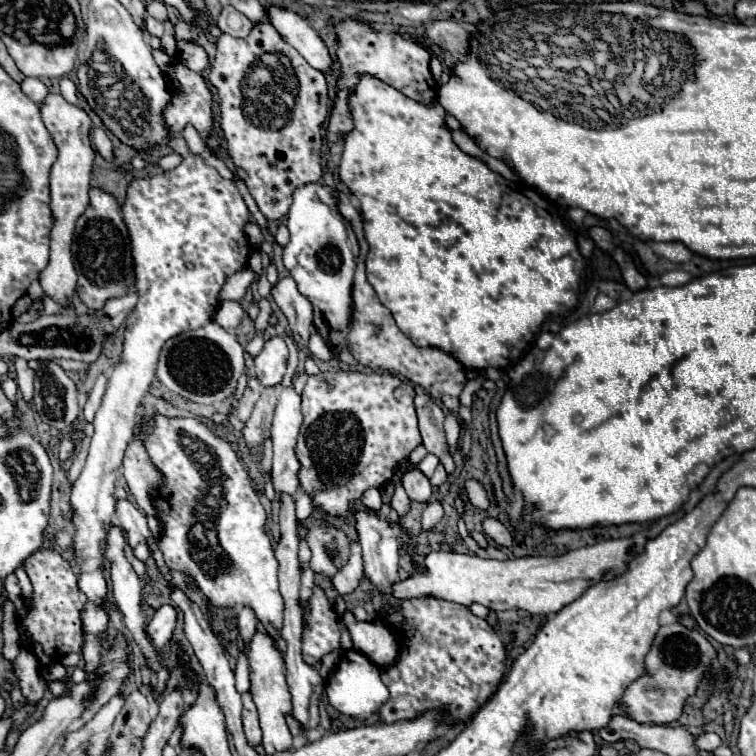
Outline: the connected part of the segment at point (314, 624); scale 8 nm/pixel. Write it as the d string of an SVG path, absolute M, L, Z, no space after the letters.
M318 585L314 587L314 593L308 599L308 611L302 611L302 619L306 623L302 629L302 657L304 657L304 663L316 665L326 653L340 647L340 619L322 587Z

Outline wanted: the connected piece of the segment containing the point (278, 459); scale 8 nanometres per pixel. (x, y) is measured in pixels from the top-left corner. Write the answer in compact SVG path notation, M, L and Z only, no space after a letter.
M284 387L280 391L272 421L272 445L274 445L272 483L276 493L294 495L298 491L300 463L296 459L294 447L300 425L302 425L300 395L294 391L294 387Z

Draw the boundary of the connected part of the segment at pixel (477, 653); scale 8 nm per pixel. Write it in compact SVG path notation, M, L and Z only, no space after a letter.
M433 597L408 599L402 603L402 613L406 621L402 627L394 629L394 633L398 637L402 635L402 643L408 645L400 651L398 659L390 667L382 669L382 681L390 691L390 699L380 707L380 719L384 723L394 723L400 719L414 719L422 711L444 709L454 721L466 721L494 695L500 685L498 673L506 661L504 643L484 619L472 615L468 607L458 603Z

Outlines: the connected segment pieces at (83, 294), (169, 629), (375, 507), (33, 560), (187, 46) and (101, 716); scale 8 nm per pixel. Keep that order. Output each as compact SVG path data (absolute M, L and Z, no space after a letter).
M90 189L90 207L76 221L72 257L78 273L78 295L90 309L102 309L108 299L124 297L134 289L134 263L130 259L130 239L122 223L120 205L102 189Z
M162 605L154 613L152 621L148 623L148 635L154 643L154 647L158 647L158 651L164 647L164 643L170 641L174 627L176 627L176 615L178 615L178 611L174 605Z
M378 489L366 491L366 493L362 495L362 499L360 499L360 505L362 505L364 509L368 509L368 511L378 513L380 507L384 505L384 503L382 503L382 497L380 497L380 491L378 491Z
M38 549L26 559L26 573L34 587L34 605L28 609L28 617L20 621L22 645L28 645L28 639L24 637L24 631L28 631L32 639L38 641L54 661L58 661L66 653L80 653L84 645L80 613L86 599L78 589L78 579L70 563L64 561L56 549Z
M178 41L178 57L182 59L182 63L186 63L196 73L200 73L208 67L208 53L196 43Z
M114 695L106 707L102 707L102 711L96 713L96 717L86 723L82 729L70 732L66 736L64 743L64 751L72 753L74 749L82 749L84 743L92 743L94 749L99 749L100 753L106 748L108 737L110 737L110 729L118 711L124 705L124 697L122 695Z

